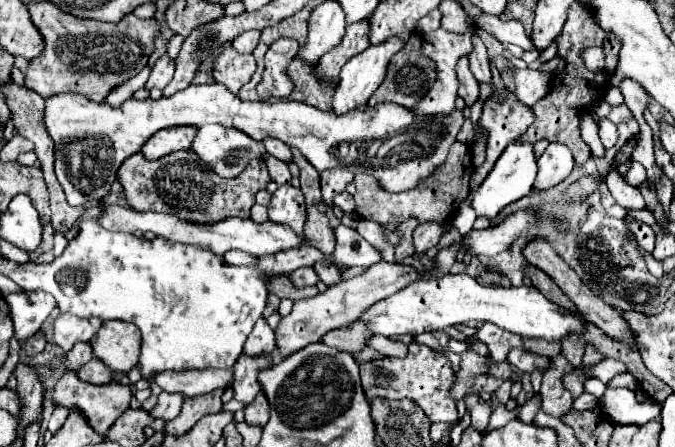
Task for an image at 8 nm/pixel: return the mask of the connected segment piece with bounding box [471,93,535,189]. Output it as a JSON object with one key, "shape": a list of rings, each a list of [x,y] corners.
{"shape":[[[509,93],[509,99],[503,103],[497,103],[493,99],[485,101],[479,123],[489,131],[487,155],[485,163],[477,167],[471,177],[471,189],[477,189],[481,185],[481,181],[487,177],[487,173],[503,153],[503,149],[511,141],[519,139],[533,121],[535,121],[533,111],[521,101],[517,101],[515,93]]]}

